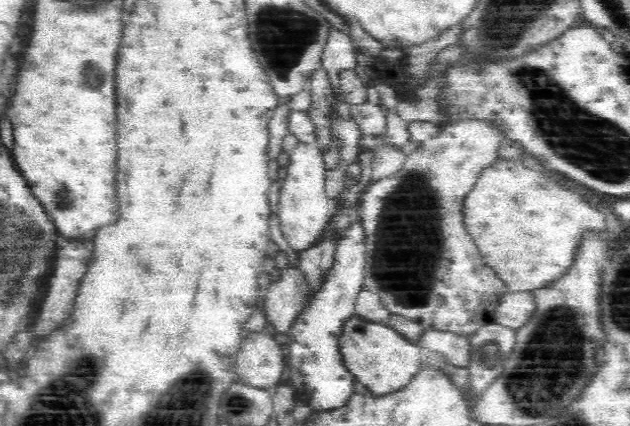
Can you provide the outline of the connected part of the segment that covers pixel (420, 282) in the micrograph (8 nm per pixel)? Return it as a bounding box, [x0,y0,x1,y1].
[358,122,511,337]

